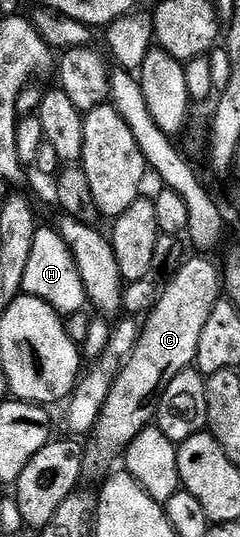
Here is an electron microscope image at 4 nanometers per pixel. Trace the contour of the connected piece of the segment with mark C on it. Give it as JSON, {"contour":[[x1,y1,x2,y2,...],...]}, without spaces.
{"contour":[[206,255,191,256,175,272,167,289,158,293,155,306,142,325,139,341,131,355,123,361,123,369,117,374,109,390,109,398,95,423,93,439,99,452,122,453,142,432,148,431,155,419,153,401,177,374,188,371,194,365,197,342,201,342,201,330,209,322,213,306,221,299,221,268,206,260]]}

